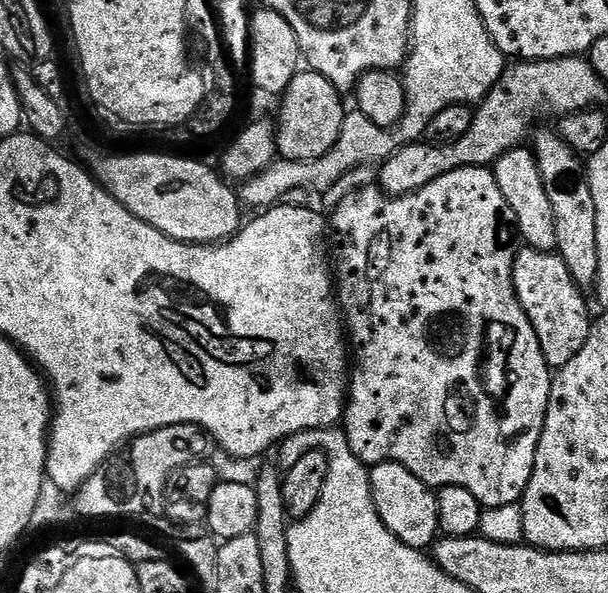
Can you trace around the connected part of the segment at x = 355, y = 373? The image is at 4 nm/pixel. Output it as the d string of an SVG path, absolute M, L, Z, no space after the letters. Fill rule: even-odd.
M467 167L452 171L448 175L440 175L440 179L420 187L414 193L405 193L402 197L391 197L390 194L383 193L381 188L378 187L358 190L344 198L338 206L332 209L328 217L328 253L332 258L332 277L336 282L336 300L341 316L344 318L344 329L348 334L349 344L352 346L352 368L348 373L348 396L344 414L348 449L351 449L366 464L366 467L373 467L385 461L400 463L400 467L408 467L408 471L412 471L412 475L416 475L416 479L420 479L425 485L429 485L435 490L443 489L449 485L464 487L468 491L472 491L472 495L476 495L478 502L487 510L517 505L521 502L524 491L532 479L532 467L536 463L536 447L540 443L540 435L548 411L548 395L550 394L552 380L552 370L544 359L544 351L540 351L540 339L536 339L536 331L532 331L532 323L528 319L528 315L524 315L514 290L514 259L516 256L514 241L516 242L514 212L512 207L508 207L508 199L504 199L504 191L500 191L493 172L486 167Z

